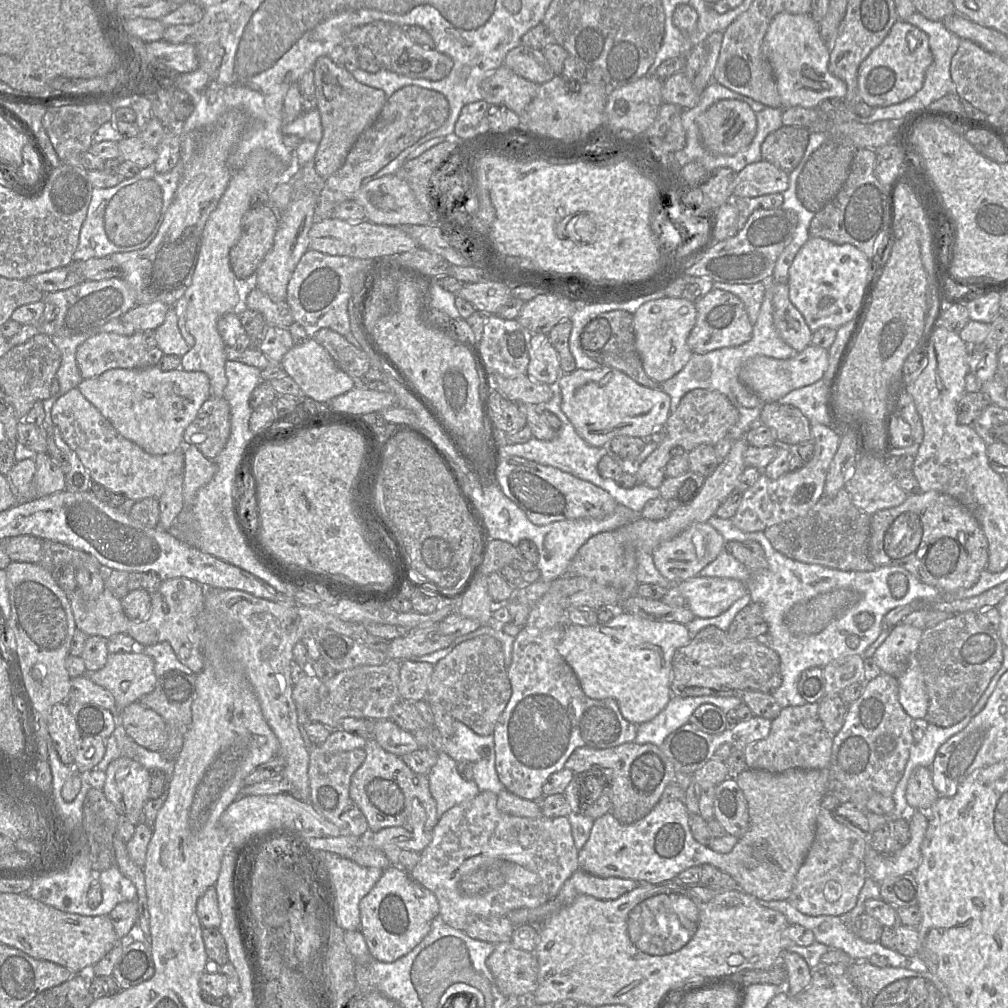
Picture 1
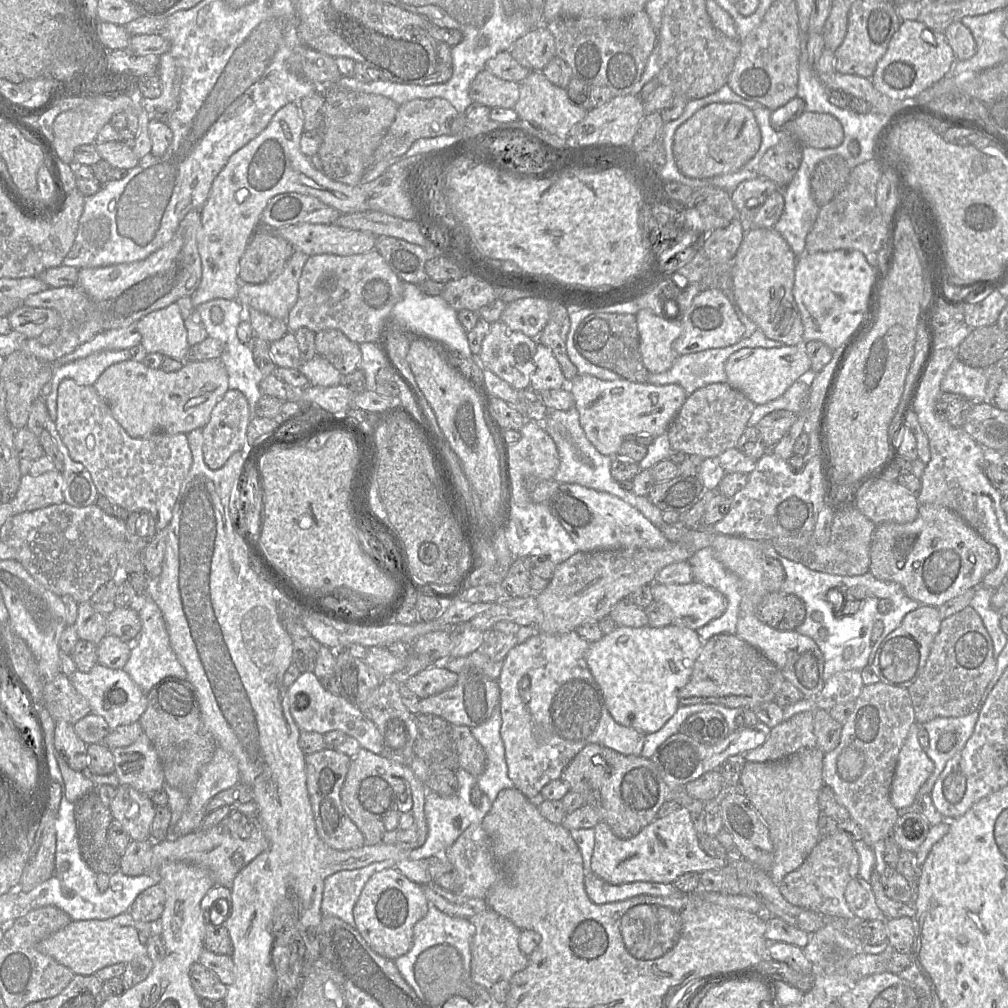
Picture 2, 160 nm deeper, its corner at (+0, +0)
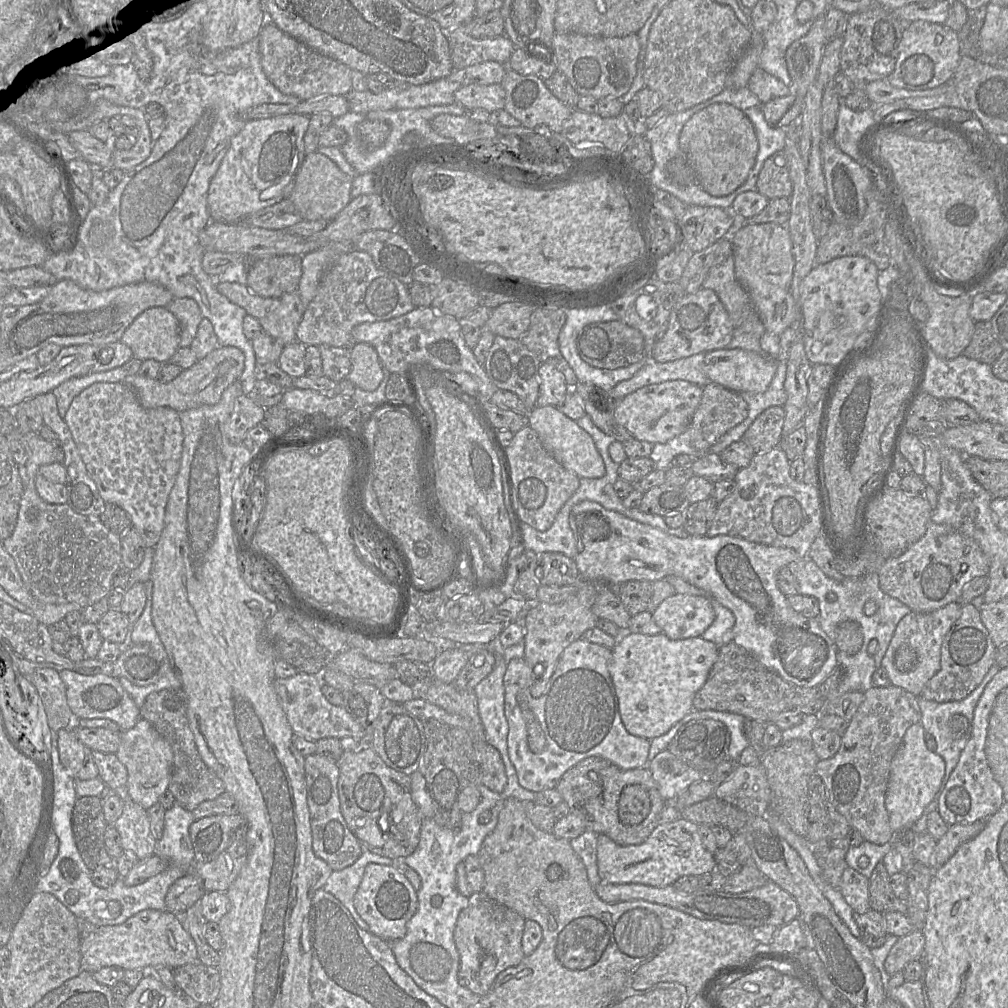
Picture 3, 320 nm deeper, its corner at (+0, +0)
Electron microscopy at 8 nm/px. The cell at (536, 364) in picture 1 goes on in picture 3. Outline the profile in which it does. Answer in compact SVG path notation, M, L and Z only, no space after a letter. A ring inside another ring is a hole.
M541 363L539 367L539 395L537 407L557 406L563 403L570 391L564 375L553 365Z

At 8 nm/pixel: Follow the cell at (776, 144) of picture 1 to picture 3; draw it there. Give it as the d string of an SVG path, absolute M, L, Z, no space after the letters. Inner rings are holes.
M784 150L777 151L764 161L756 182L756 190L769 200L790 198L790 165Z

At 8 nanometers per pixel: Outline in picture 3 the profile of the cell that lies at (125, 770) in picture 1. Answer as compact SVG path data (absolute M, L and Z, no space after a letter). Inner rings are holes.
M131 799L124 802L122 813L113 826L120 835L123 850L133 851L139 860L154 854L157 841L146 809Z

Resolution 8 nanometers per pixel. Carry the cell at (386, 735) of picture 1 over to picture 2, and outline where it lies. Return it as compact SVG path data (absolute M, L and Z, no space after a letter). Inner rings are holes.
M314 672L300 673L287 689L290 713L300 732L309 731L326 734L340 730L355 738L360 747L381 755L381 737L376 725L361 710L340 695L334 695L323 688Z

